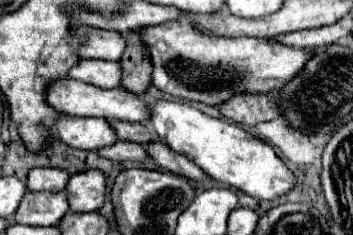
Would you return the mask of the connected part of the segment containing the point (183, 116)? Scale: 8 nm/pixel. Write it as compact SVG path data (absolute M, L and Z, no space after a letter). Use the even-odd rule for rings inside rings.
M167 100L155 102L151 106L151 118L147 120L147 126L161 140L165 140L171 150L187 156L211 178L237 188L257 200L275 200L293 190L297 184L297 176L285 166L285 162L273 152L269 144L255 138L233 122L211 118L187 104Z

